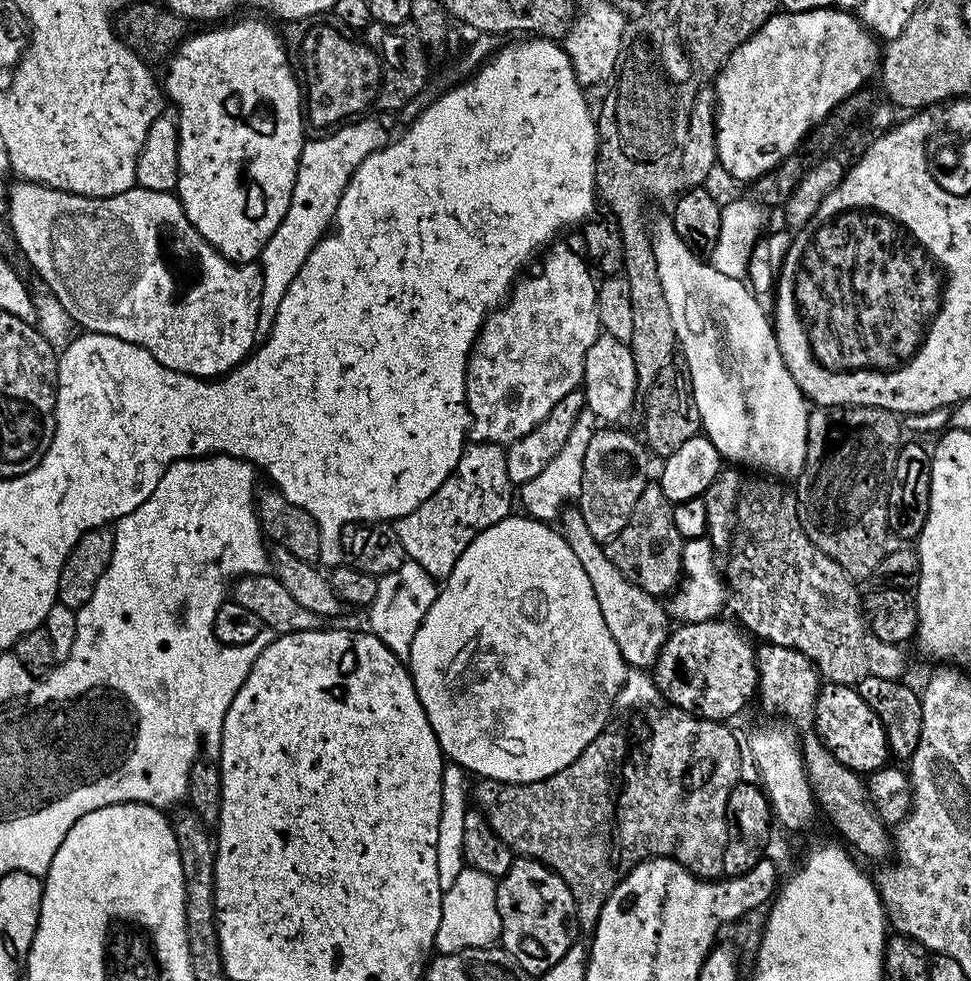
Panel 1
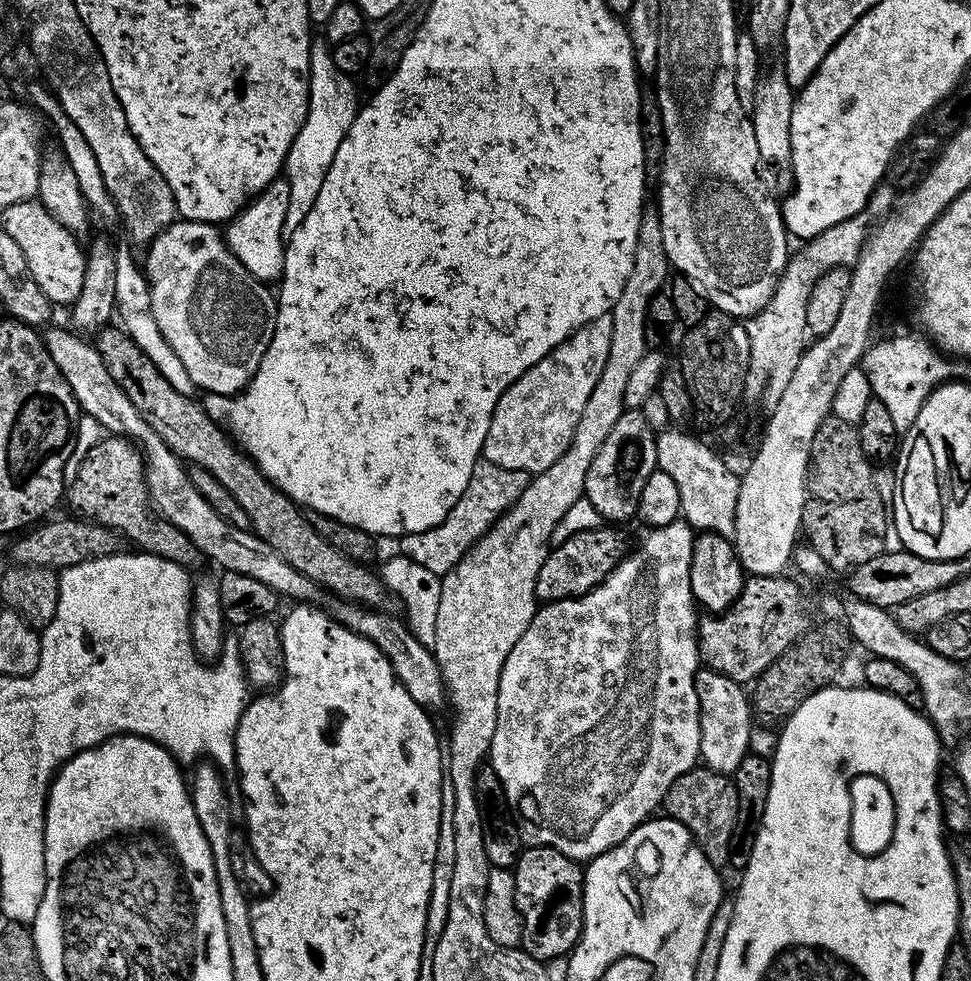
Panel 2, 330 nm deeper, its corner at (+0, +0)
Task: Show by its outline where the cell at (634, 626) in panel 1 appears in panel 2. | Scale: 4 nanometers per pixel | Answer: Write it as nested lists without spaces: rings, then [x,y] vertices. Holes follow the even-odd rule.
[[[700,670],[696,673],[696,693],[700,703],[700,760],[703,767],[712,772],[731,774],[738,770],[738,762],[749,755],[749,742],[754,729],[754,709],[750,696],[741,685],[735,684],[730,678],[711,670]]]

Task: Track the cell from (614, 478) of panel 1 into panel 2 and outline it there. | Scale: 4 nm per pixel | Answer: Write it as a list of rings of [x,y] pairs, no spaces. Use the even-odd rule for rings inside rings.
[[[626,410],[618,422],[614,422],[614,430],[610,430],[594,462],[590,462],[590,470],[586,470],[583,495],[583,499],[592,503],[594,510],[598,510],[605,521],[616,522],[612,520],[628,520],[636,516],[642,486],[646,486],[646,478],[657,471],[656,438],[657,433],[638,410]]]

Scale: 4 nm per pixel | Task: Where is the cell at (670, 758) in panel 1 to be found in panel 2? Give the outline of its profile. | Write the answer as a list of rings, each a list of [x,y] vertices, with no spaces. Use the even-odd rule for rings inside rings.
[[[697,766],[682,774],[664,795],[662,812],[667,819],[676,820],[690,830],[692,841],[706,854],[717,870],[723,869],[730,858],[730,838],[738,818],[738,790],[731,775],[712,772]]]

